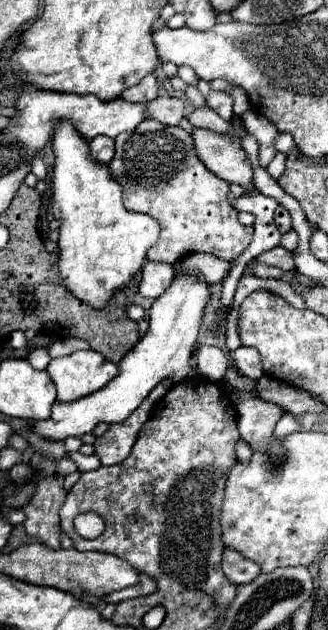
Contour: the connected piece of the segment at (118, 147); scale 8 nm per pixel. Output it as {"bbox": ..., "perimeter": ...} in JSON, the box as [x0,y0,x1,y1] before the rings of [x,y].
{"bbox":[109,120,253,266],"perimeter":[[[147,120],[141,122],[131,134],[119,134],[115,138],[115,158],[111,160],[109,170],[123,188],[125,208],[131,212],[149,214],[161,226],[161,238],[155,246],[151,246],[147,254],[149,262],[167,262],[175,266],[179,260],[193,252],[209,252],[223,260],[235,260],[251,244],[253,228],[239,224],[237,210],[229,204],[229,182],[217,178],[199,160],[193,138],[183,128],[173,128],[157,120]]]}

